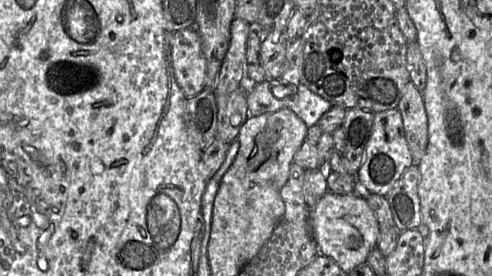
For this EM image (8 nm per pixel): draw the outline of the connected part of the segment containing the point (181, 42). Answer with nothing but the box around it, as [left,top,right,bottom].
[171,28,207,98]

